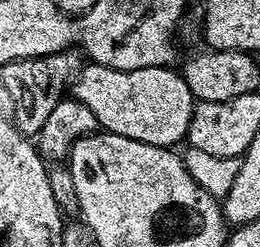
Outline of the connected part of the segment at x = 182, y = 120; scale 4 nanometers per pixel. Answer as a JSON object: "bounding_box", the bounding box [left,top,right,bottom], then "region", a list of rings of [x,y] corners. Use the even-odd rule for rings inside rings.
{"bounding_box":[70,62,196,149],"region":[[[89,62],[81,66],[71,84],[70,95],[94,113],[97,124],[105,132],[170,149],[187,138],[196,104],[183,74],[173,69],[148,66],[146,69],[118,70]]]}

